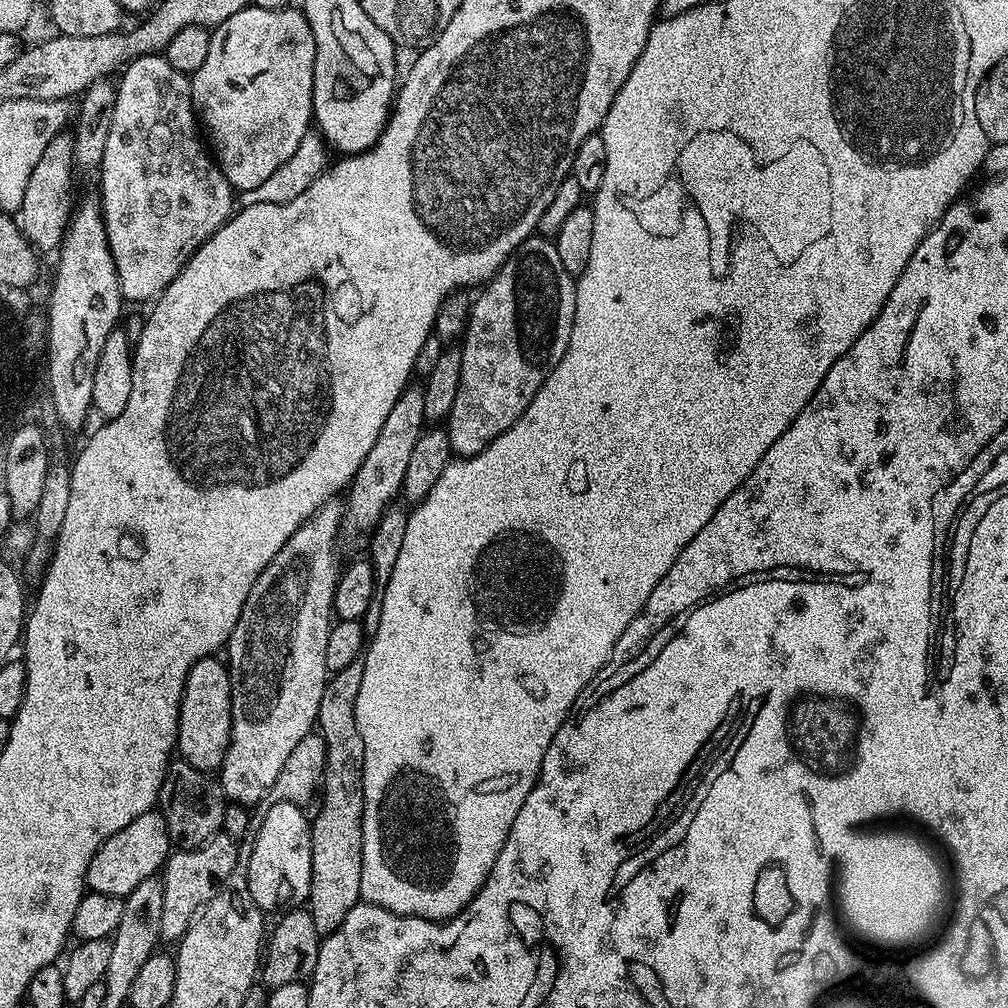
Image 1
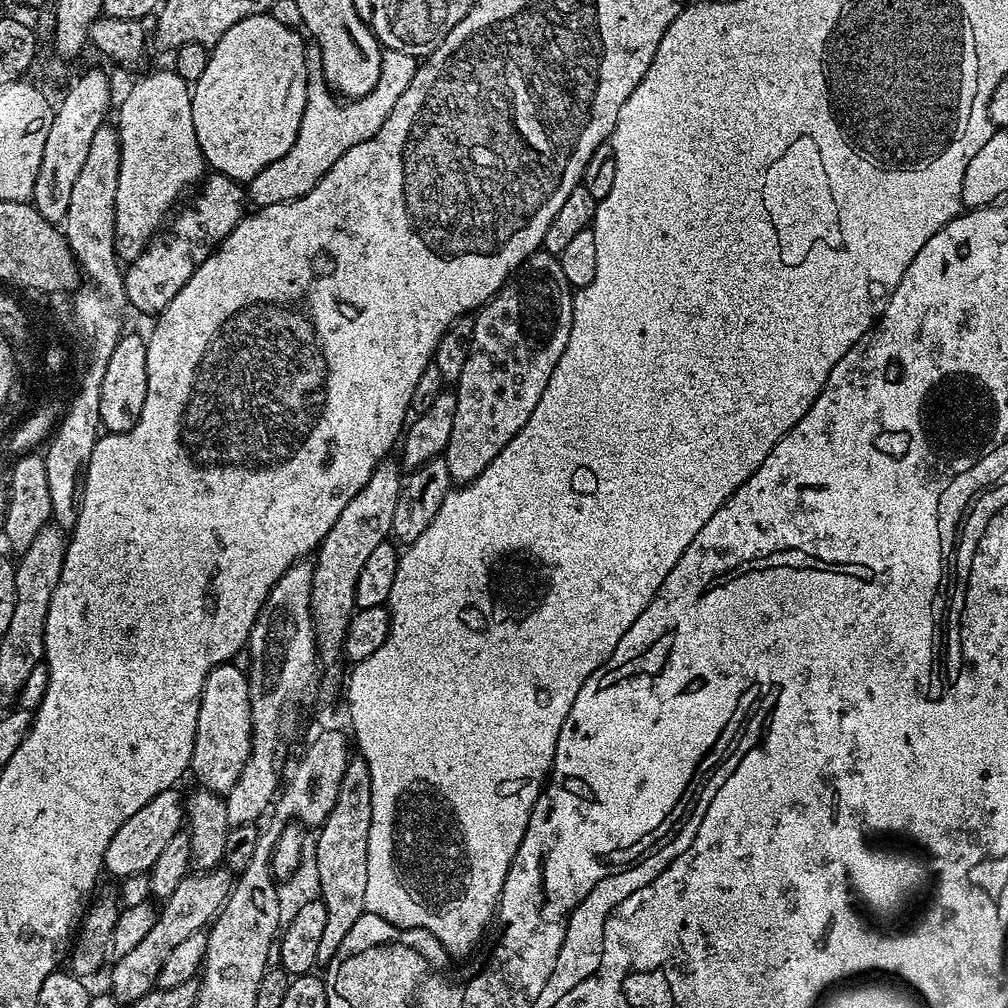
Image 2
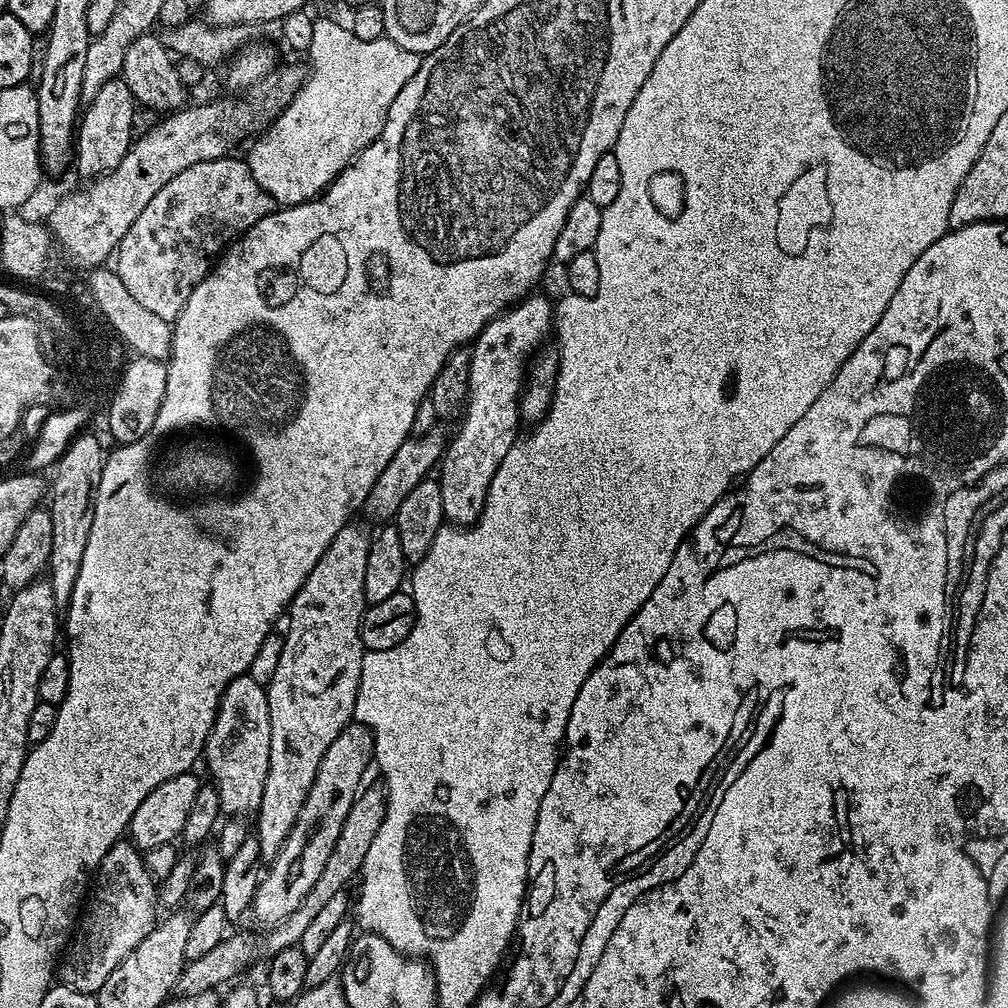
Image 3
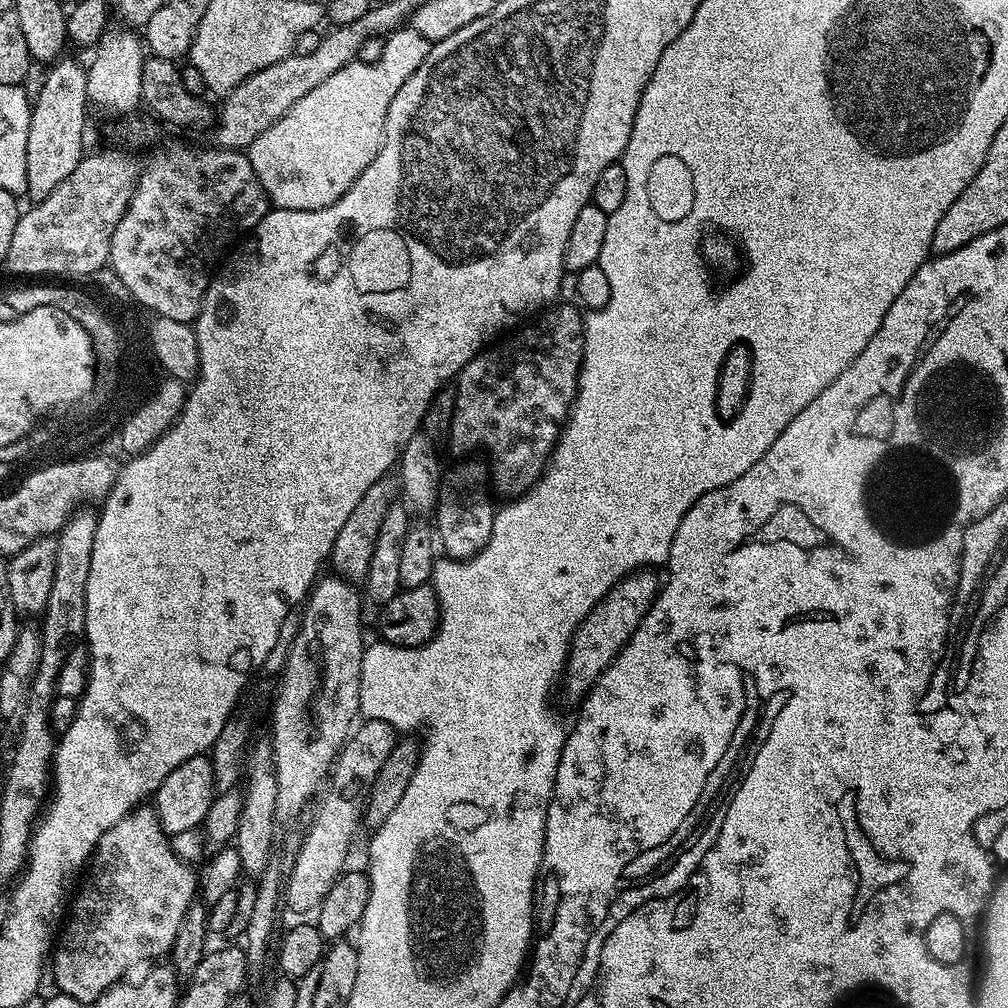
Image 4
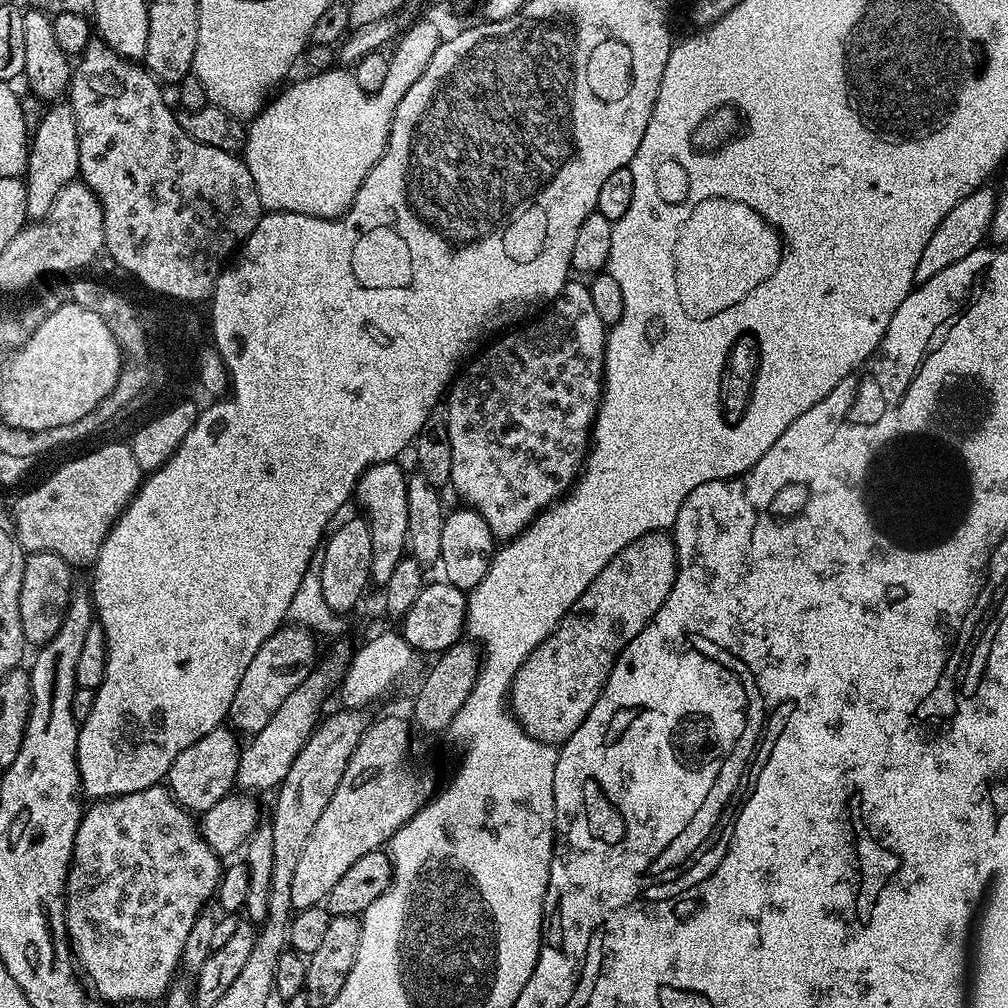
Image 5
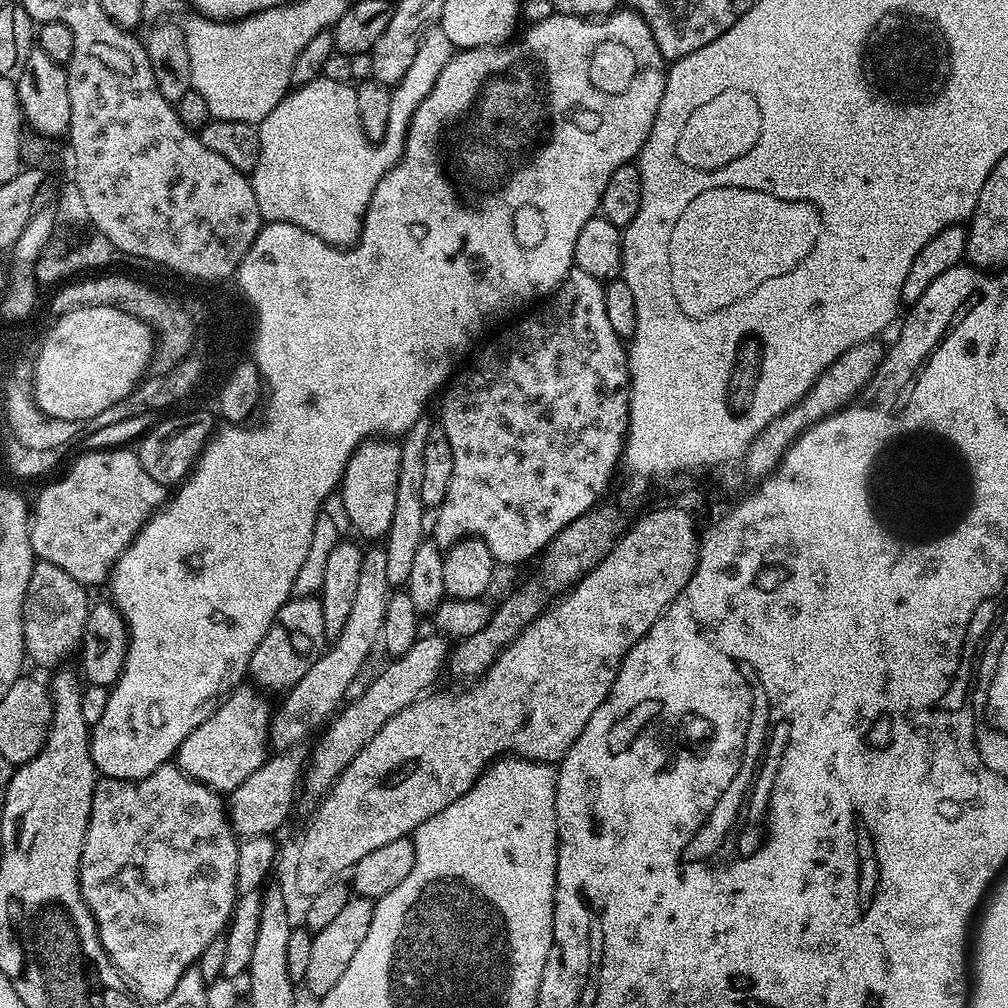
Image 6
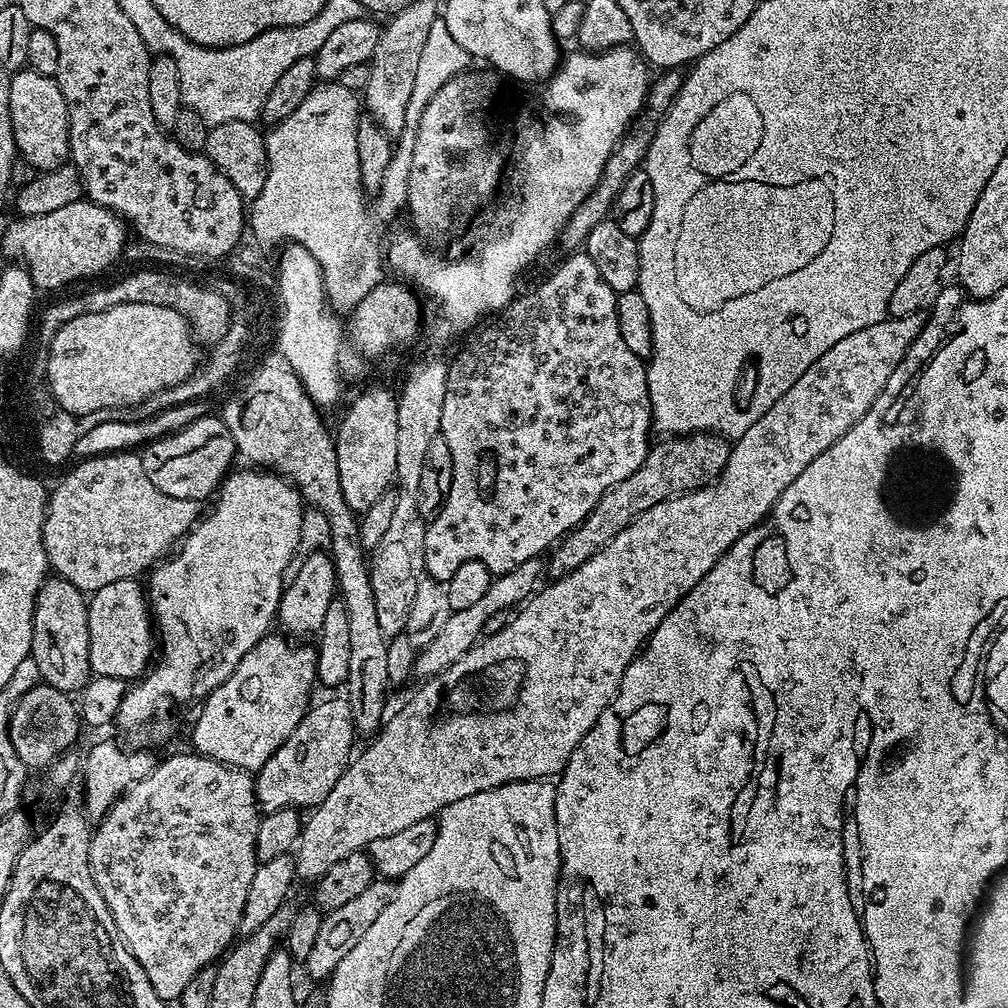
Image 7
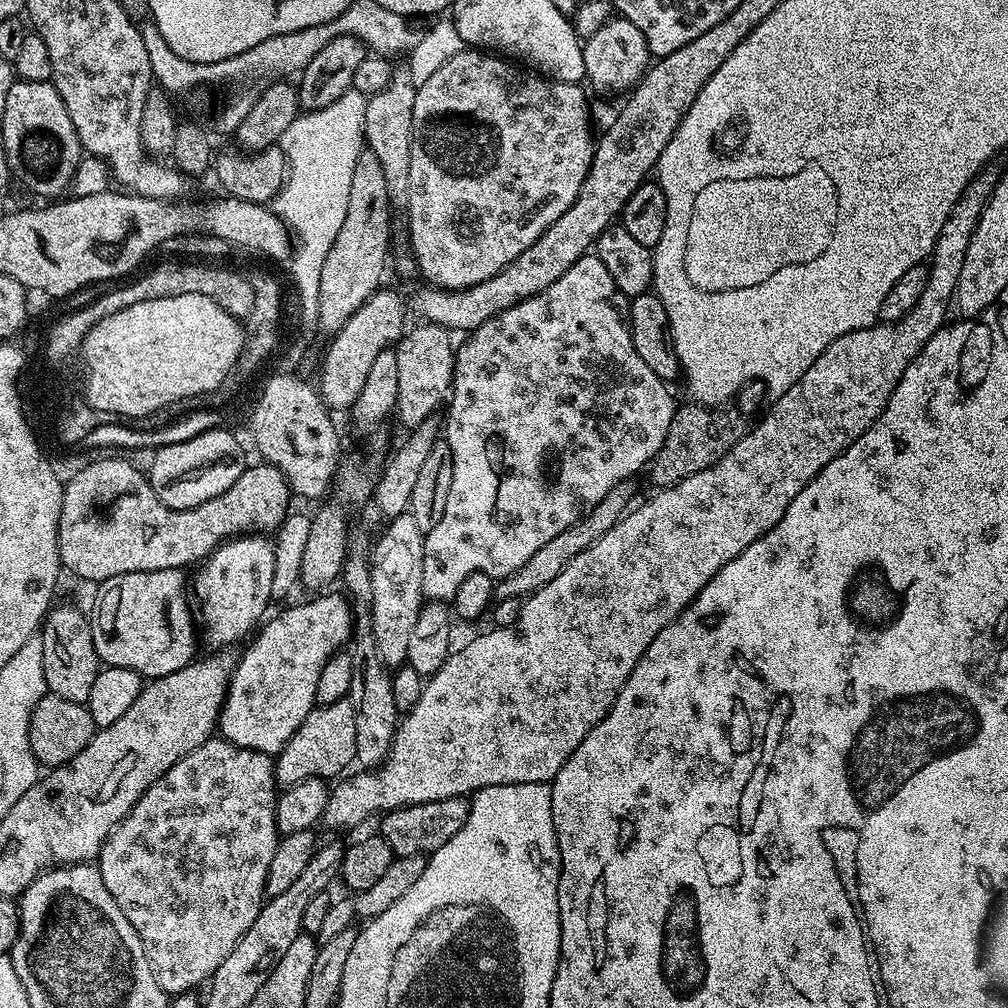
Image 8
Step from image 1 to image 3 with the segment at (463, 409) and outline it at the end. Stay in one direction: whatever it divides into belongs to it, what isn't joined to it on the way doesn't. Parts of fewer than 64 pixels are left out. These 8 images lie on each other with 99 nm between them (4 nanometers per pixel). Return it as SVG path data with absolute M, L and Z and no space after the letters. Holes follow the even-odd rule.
M536 295L525 296L519 304L496 316L471 345L468 404L458 421L460 429L453 436L451 433L438 465L442 510L449 525L471 526L476 523L484 509L490 482L494 482L502 458L510 454L510 446L514 446L518 439L522 425L520 393L526 379L524 356L533 355L534 348L554 328L553 301Z

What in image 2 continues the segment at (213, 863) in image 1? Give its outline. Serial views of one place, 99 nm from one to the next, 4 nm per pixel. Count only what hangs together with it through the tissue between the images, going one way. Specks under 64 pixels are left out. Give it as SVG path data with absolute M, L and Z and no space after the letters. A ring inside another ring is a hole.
M221 866L212 868L209 872L189 874L185 880L178 882L174 894L170 894L167 900L163 901L153 929L146 934L146 938L143 938L138 946L134 946L134 950L115 961L117 964L112 968L110 992L118 1005L127 1006L134 1003L136 999L156 988L156 979L166 958L170 958L170 950L186 942L190 934L205 931L211 925L216 919L216 913L223 908L224 901L230 895L230 889L234 884L234 876L231 874L233 875L227 867Z

